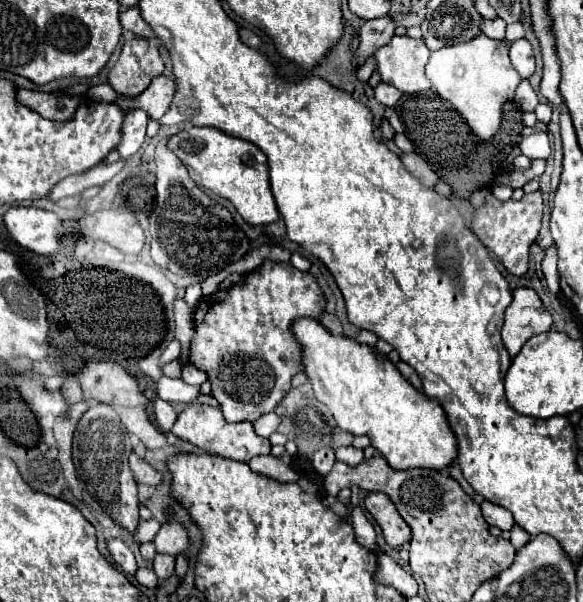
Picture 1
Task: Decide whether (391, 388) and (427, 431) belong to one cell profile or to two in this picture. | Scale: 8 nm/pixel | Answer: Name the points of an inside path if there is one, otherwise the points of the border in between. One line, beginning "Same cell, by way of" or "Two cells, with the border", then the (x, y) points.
Same cell, by way of (428, 425)

